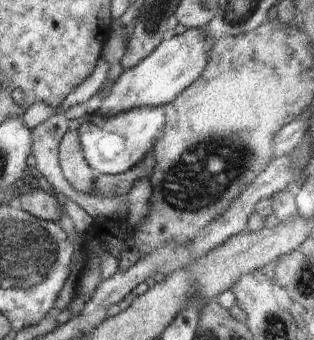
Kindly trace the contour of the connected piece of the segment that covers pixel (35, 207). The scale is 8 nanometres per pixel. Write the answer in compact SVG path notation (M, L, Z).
M40 188L25 189L18 196L20 206L35 217L58 223L62 216L62 206L53 194Z

